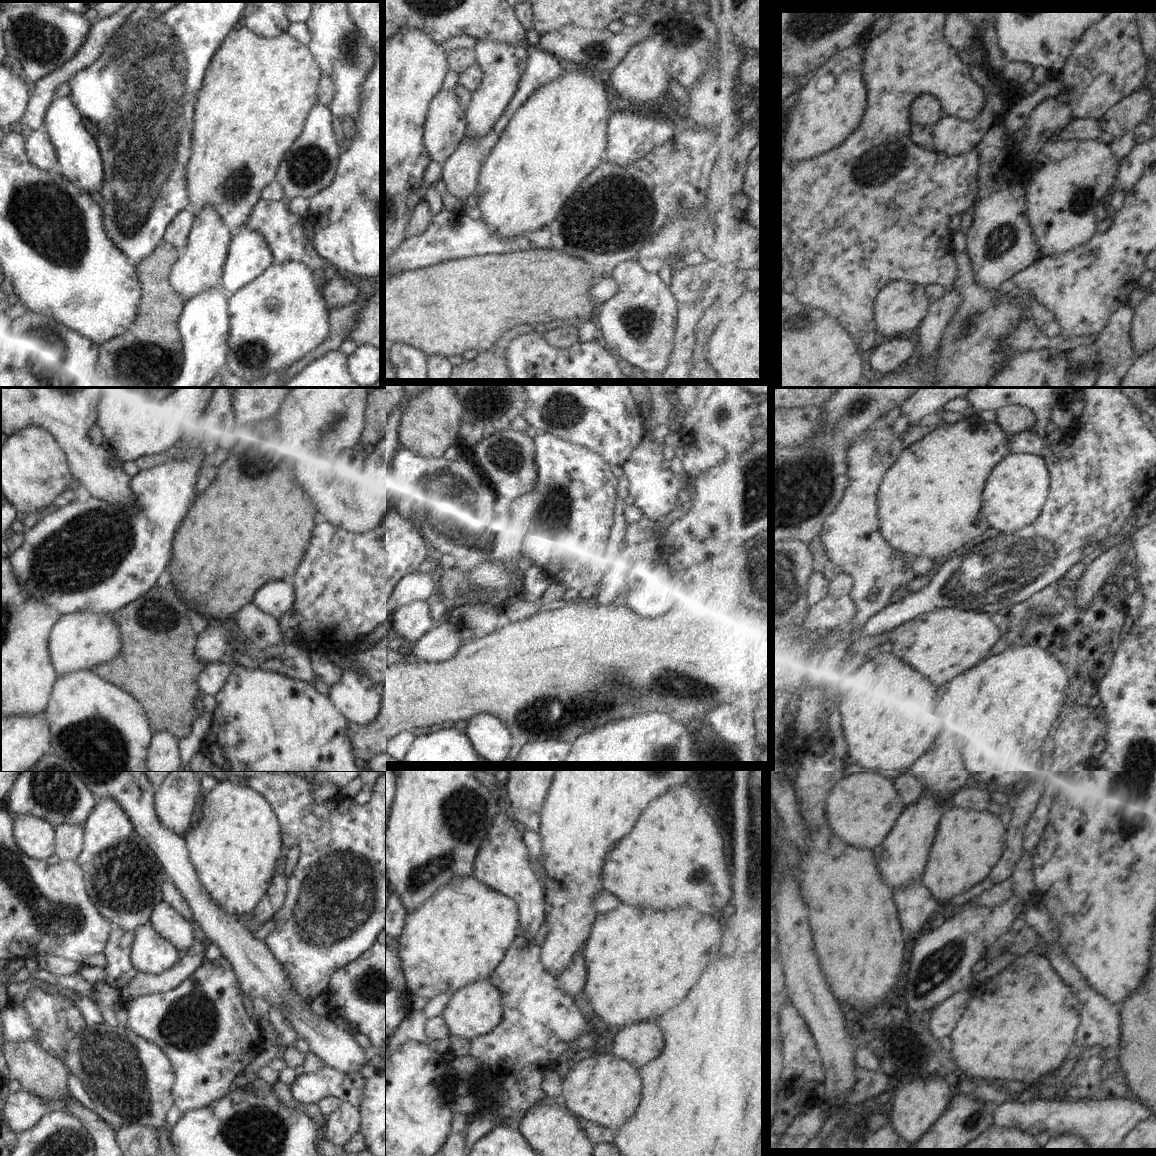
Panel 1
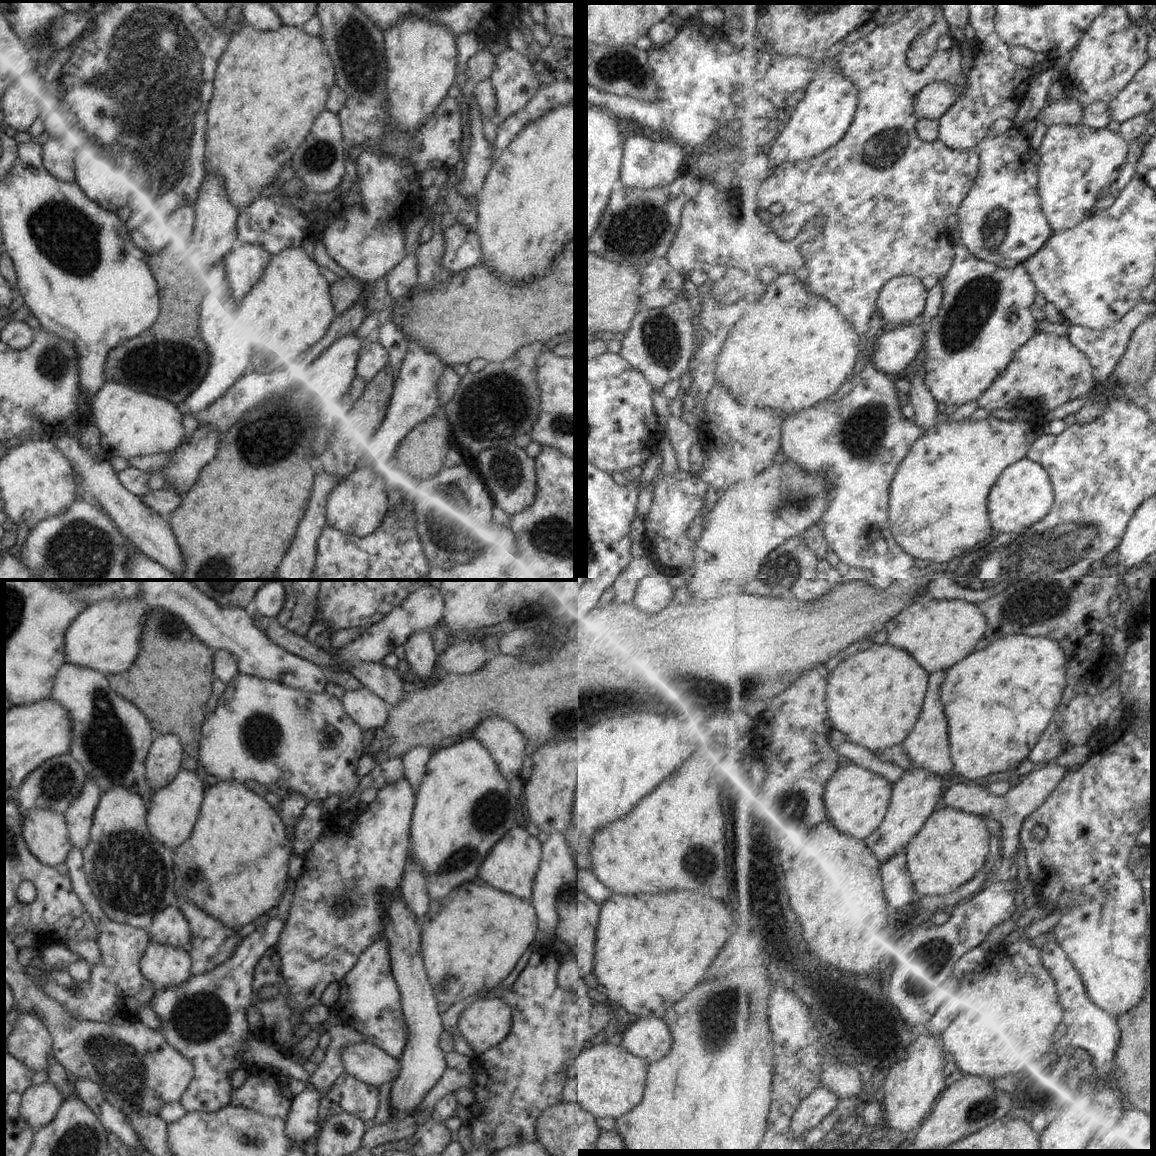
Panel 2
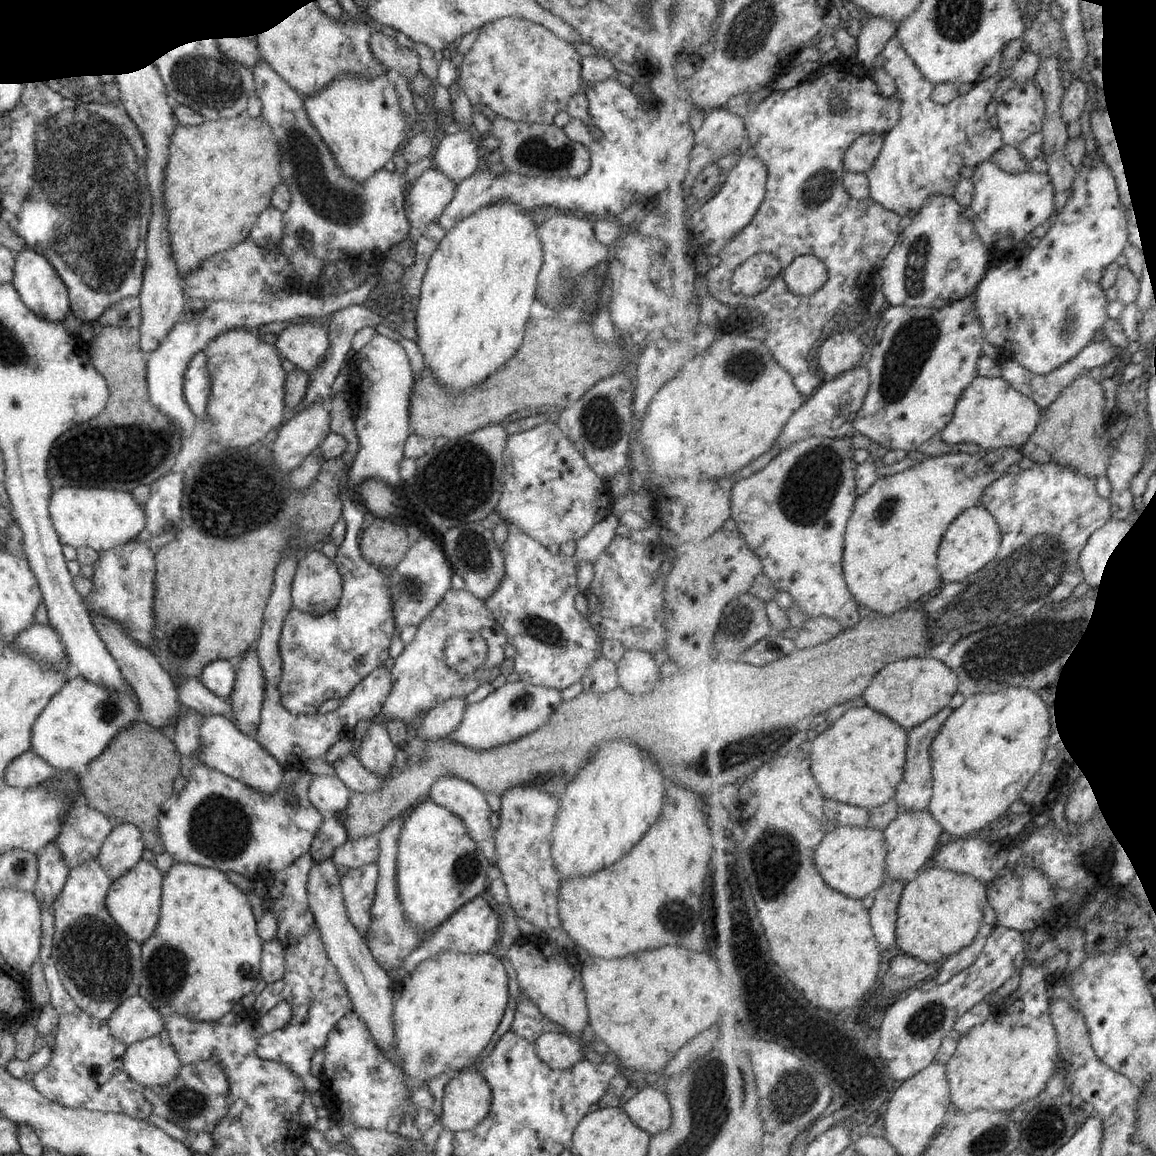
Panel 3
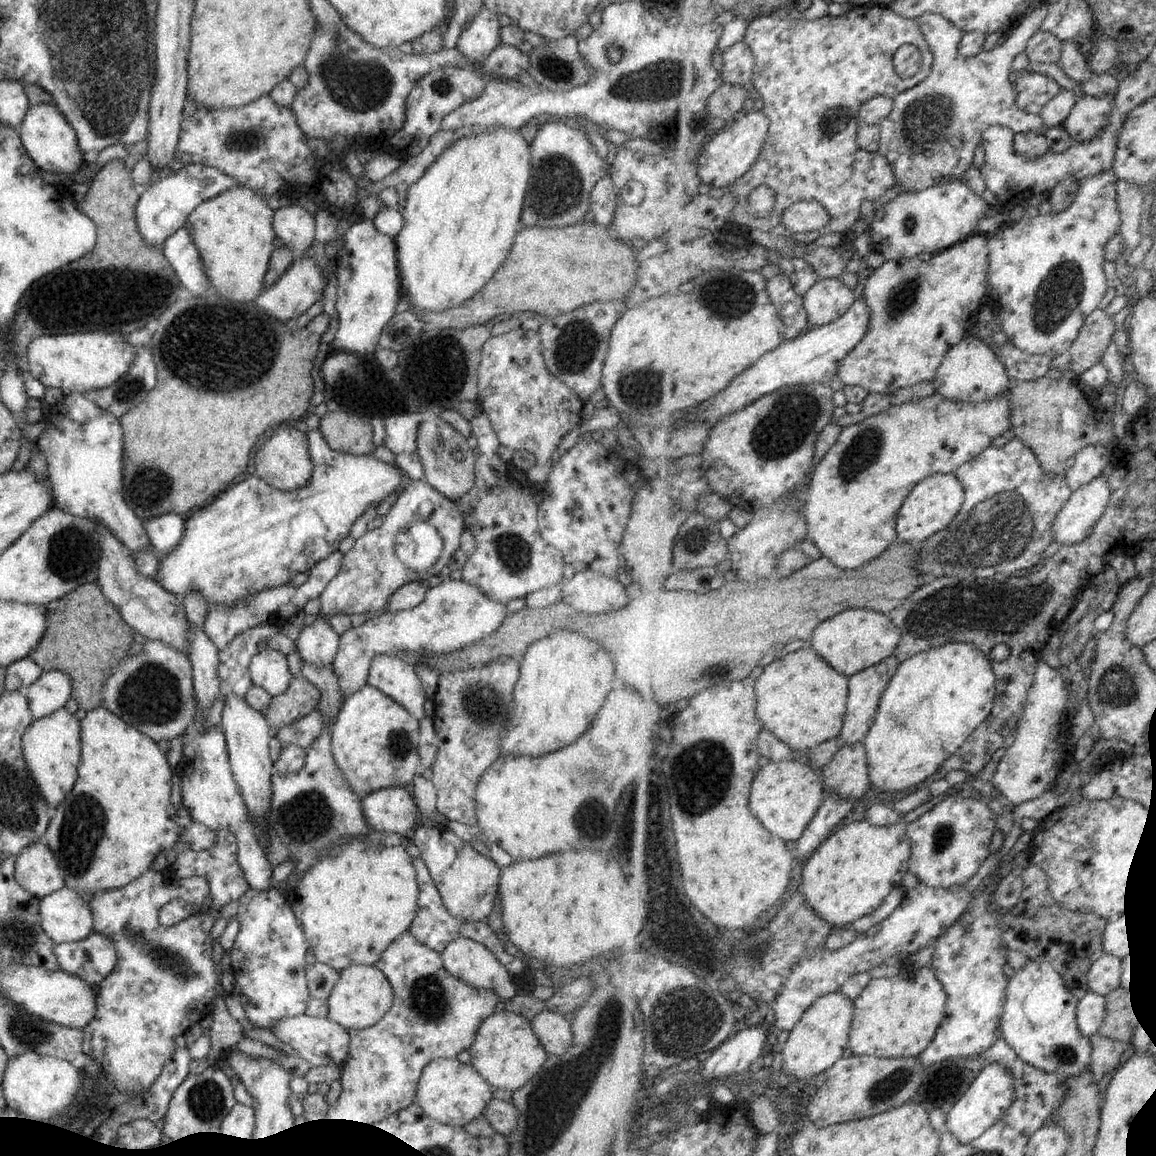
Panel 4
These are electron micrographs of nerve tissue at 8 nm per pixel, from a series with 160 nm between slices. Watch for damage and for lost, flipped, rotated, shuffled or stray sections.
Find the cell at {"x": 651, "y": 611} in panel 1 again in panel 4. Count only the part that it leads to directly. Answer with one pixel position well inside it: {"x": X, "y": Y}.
{"x": 587, "y": 592}

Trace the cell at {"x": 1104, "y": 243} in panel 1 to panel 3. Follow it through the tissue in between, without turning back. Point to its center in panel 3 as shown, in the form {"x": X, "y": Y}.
{"x": 1041, "y": 308}

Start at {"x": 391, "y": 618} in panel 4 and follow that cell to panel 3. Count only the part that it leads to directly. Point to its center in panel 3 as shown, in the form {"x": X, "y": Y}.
{"x": 515, "y": 709}

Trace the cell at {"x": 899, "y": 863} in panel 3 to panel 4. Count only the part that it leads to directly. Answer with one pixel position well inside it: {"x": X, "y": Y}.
{"x": 848, "y": 775}

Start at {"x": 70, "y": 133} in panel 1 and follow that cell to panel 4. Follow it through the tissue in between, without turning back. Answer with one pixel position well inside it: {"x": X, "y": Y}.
{"x": 50, "y": 141}

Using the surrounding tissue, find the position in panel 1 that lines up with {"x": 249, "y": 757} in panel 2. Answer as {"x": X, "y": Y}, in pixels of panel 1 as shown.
{"x": 247, "y": 755}

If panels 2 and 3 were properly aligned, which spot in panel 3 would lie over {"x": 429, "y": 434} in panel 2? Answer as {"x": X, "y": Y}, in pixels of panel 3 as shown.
{"x": 390, "y": 518}

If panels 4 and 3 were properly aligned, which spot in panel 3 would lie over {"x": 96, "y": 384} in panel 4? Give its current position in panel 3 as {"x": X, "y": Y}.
{"x": 126, "y": 533}

